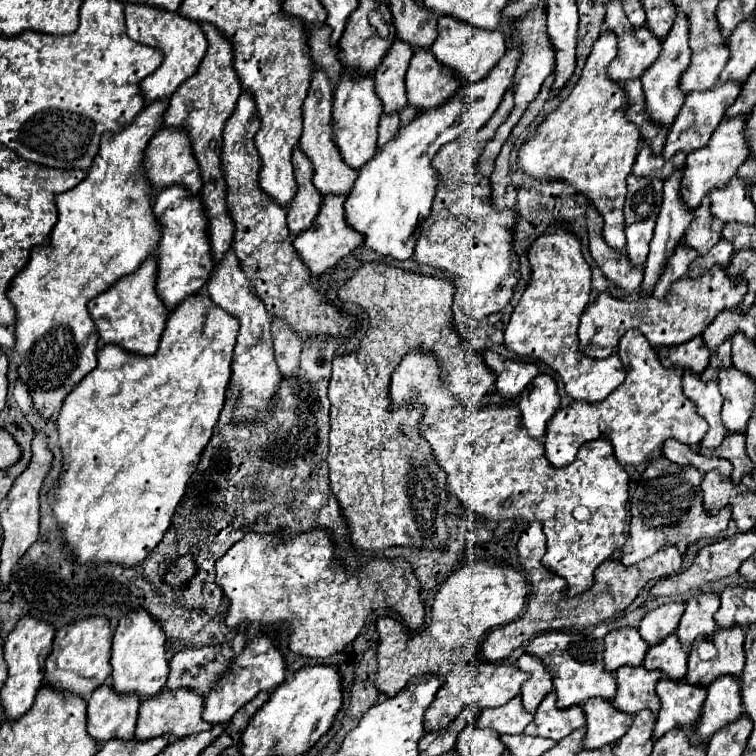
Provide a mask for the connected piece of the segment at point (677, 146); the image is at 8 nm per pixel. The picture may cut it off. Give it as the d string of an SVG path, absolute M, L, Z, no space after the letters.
M718 80L718 82L716 82L712 88L708 88L708 90L690 92L690 94L686 96L686 102L684 102L680 114L676 116L674 124L670 126L670 134L668 134L668 138L666 138L666 146L664 146L664 150L662 150L662 156L664 156L666 160L670 160L678 150L684 150L684 152L688 154L688 152L694 152L694 150L702 148L702 146L710 140L714 128L716 128L716 126L720 124L720 120L724 118L726 108L728 108L728 106L736 100L736 96L740 94L740 88L742 88L740 82L720 82L720 80Z

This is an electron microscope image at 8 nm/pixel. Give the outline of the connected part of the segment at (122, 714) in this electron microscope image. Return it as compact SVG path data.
M102 684L88 698L88 732L104 744L112 738L134 738L138 722L140 698L136 694L120 694L110 684Z

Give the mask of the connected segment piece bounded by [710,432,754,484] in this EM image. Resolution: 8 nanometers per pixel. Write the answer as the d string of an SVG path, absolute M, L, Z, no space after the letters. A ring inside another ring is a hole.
M728 432L724 436L724 442L716 450L710 450L710 452L716 452L716 456L722 456L734 464L734 472L732 472L734 484L740 484L742 474L752 472L752 468L754 468L752 460L746 454L746 444L744 444L742 432Z

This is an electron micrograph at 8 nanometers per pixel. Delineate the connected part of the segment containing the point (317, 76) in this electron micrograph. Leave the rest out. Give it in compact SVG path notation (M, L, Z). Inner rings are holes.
M318 70L318 72L314 72L314 78L312 78L312 84L310 84L310 90L308 90L308 98L304 100L304 132L302 132L302 138L300 138L300 148L304 150L304 154L312 160L312 164L314 164L314 178L312 178L312 182L314 182L314 186L320 190L320 194L348 194L350 190L352 190L352 186L354 186L354 182L356 182L356 176L358 176L358 170L352 170L346 162L344 162L344 158L342 158L342 154L340 154L340 150L338 150L338 146L336 146L336 142L334 142L334 130L332 130L332 100L334 100L334 94L332 94L332 84L330 84L330 80L328 80L328 74L324 72L324 70Z

